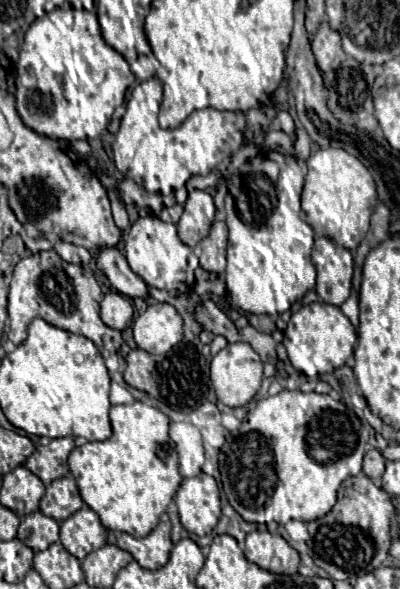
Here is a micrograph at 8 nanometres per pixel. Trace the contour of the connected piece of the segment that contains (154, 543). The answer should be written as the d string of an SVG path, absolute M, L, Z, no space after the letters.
M162 520L148 536L134 538L130 534L122 534L118 538L118 546L124 548L134 556L134 560L148 570L158 570L168 562L170 550L174 544L170 544L170 530L172 524L168 520Z

